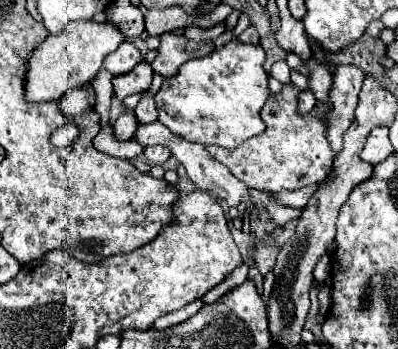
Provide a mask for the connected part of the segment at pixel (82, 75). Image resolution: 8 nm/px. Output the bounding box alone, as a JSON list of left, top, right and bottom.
[26,20,124,102]

